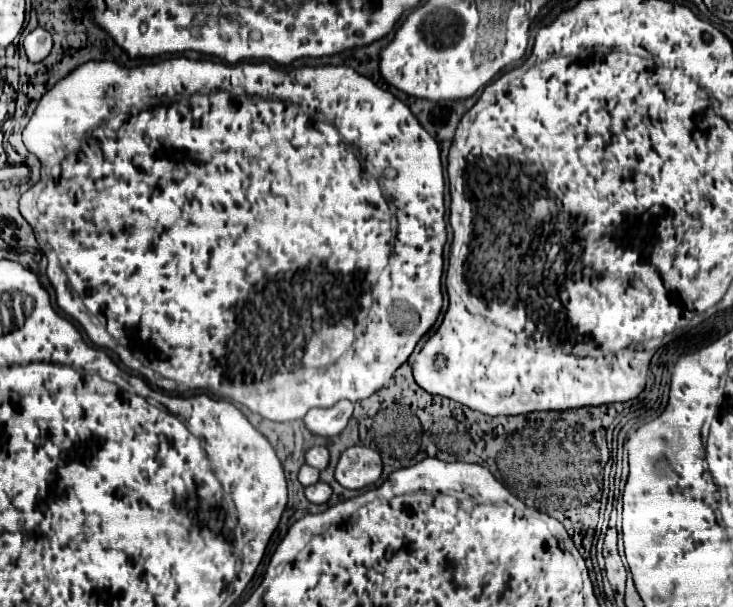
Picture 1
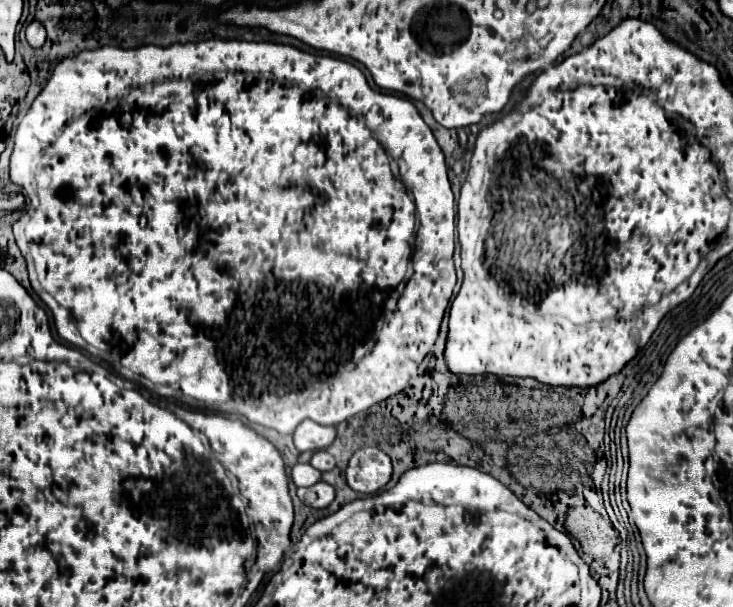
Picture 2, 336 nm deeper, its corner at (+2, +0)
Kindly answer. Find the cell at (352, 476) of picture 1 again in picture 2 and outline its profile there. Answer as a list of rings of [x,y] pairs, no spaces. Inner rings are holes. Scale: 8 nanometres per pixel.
[[[378,447],[358,449],[346,469],[348,485],[364,495],[380,491],[392,477],[392,461]]]

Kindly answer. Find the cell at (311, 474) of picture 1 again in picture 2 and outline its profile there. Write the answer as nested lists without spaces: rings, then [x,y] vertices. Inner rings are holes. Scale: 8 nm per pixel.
[[[298,463],[292,467],[292,481],[296,483],[296,487],[310,487],[314,483],[318,483],[322,477],[322,473],[318,469],[314,469],[310,463]]]

